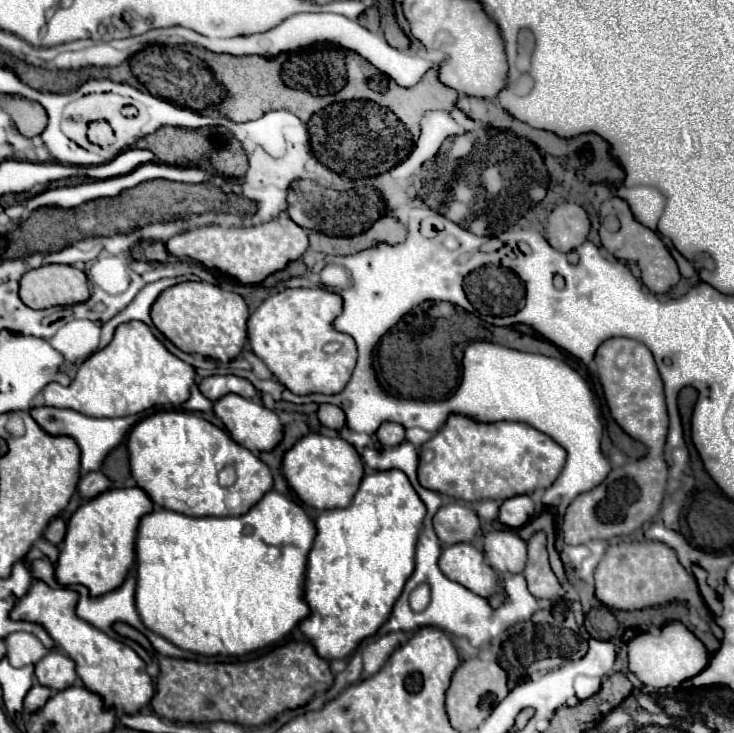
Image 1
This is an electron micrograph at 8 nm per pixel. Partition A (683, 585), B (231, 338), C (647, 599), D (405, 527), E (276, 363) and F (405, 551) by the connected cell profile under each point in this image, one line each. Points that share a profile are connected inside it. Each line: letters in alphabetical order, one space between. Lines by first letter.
A C
B
D F
E

